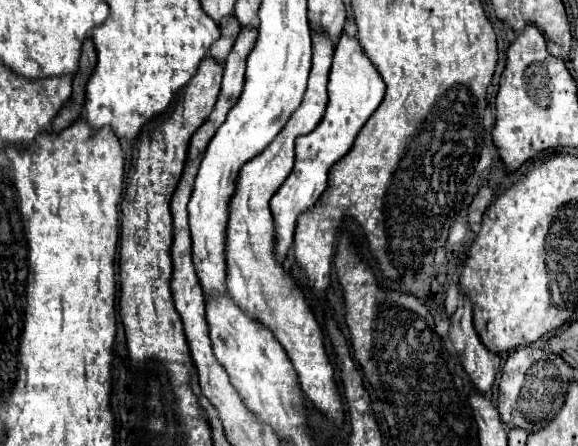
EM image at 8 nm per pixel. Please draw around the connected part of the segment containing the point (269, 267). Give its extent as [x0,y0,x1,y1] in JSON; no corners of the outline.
[228,32,344,426]

